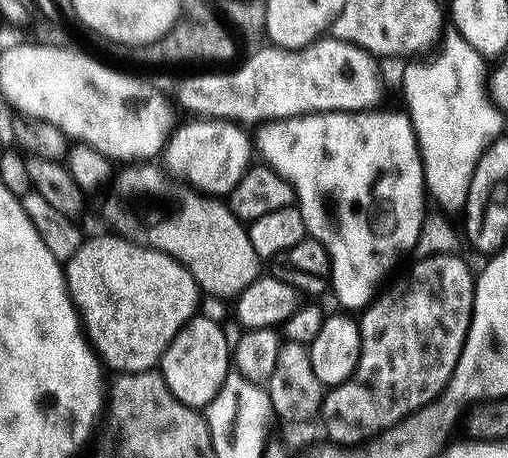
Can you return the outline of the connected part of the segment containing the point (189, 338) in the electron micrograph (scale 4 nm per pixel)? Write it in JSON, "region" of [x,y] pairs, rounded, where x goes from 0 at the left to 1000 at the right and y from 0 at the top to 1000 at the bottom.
{"region":[[[376,692],[343,731],[315,777],[311,812],[327,845],[352,876],[380,889],[406,889],[417,878],[453,812],[453,736],[417,692]]]}

